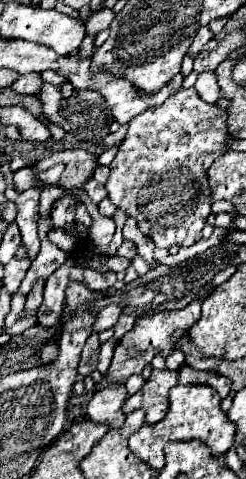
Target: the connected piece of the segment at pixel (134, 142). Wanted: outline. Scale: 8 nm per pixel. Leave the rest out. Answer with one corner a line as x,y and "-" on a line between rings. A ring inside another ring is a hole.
180,89
174,95
170,95
162,105
146,109
144,113
136,115
130,121
128,135
124,143
118,147
118,153
110,165
110,177
106,181
106,191
110,201
118,209
126,209
128,217
134,217
138,223
138,229
148,235
156,247
190,247
196,241
202,239
202,229
206,225
206,219
210,215
212,207
212,191
208,185
208,167
228,151
228,125
226,125
226,109
220,109
216,105
210,105
202,101
196,93
196,89
-
202,127
216,127
216,151
212,149
214,139
212,131
202,131

